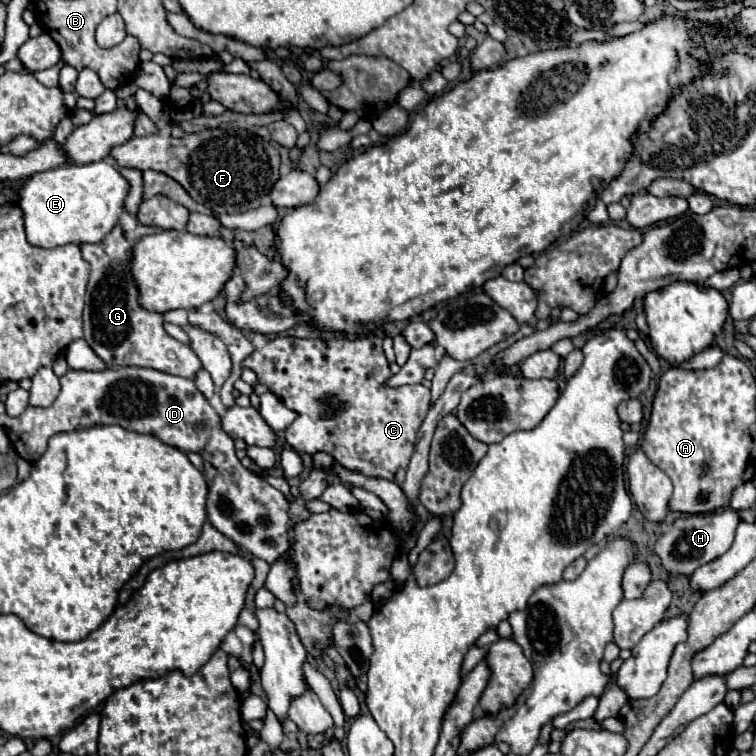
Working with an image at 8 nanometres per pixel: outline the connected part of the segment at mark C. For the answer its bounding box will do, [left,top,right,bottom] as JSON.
[242,335,430,485]

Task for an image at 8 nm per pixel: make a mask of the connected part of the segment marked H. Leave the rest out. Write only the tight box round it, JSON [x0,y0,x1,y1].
[654,507,740,577]

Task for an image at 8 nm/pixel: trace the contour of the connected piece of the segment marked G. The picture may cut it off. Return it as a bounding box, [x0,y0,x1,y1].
[82,225,202,379]

